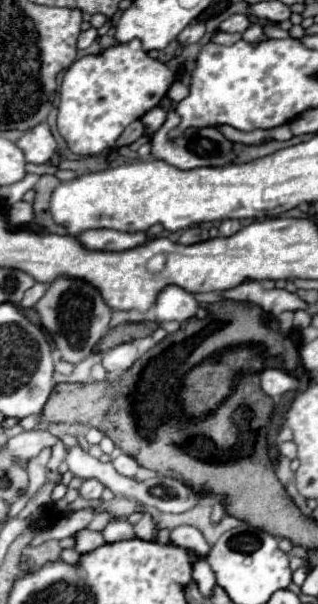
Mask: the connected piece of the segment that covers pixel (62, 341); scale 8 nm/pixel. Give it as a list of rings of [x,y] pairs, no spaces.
[[[58,278],[48,286],[44,298],[36,304],[36,312],[40,314],[40,322],[46,330],[52,330],[52,338],[56,348],[60,350],[60,358],[70,364],[78,364],[86,360],[102,336],[108,332],[108,322],[112,310],[104,304],[100,292],[82,280]]]

